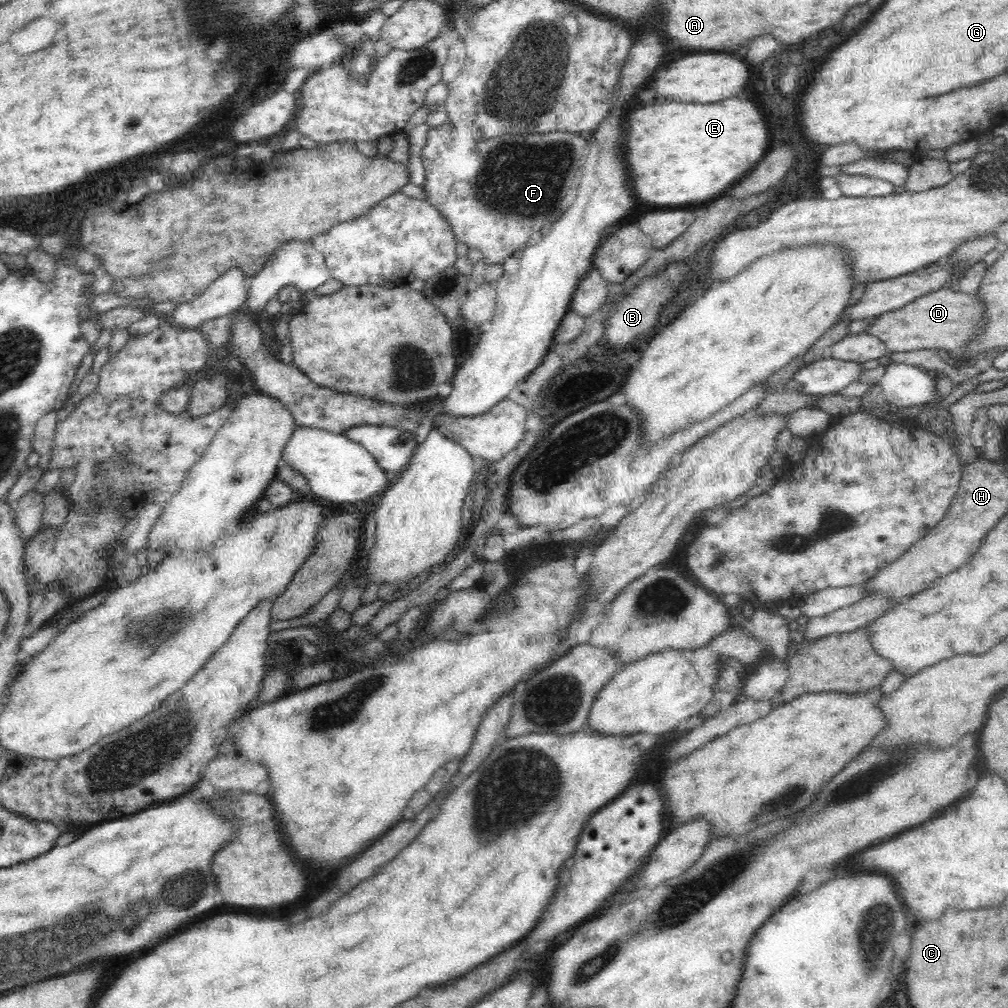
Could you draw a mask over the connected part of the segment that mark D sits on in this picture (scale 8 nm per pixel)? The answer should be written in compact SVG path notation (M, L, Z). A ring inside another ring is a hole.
M942 288L875 317L873 324L864 332L879 338L888 353L938 350L945 354L965 349L966 342L985 327L984 311L983 302L977 296Z

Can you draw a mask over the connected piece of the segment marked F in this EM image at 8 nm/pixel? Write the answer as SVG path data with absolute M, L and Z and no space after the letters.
M449 121L439 126L430 127L428 129L428 140L426 146L422 148L423 167L425 170L425 181L423 190L425 190L425 200L427 200L436 210L440 211L440 215L450 223L456 242L464 242L468 248L478 248L483 255L485 264L501 264L506 258L512 256L512 253L519 248L524 248L526 242L530 240L530 236L534 232L543 232L550 223L552 214L558 210L560 200L564 196L568 196L568 192L572 191L572 186L576 186L576 176L579 173L581 164L592 136L592 131L587 135L576 132L544 132L544 134L500 134L494 138L485 138L485 140L474 140L472 136L466 134L466 130L456 130L454 124Z

